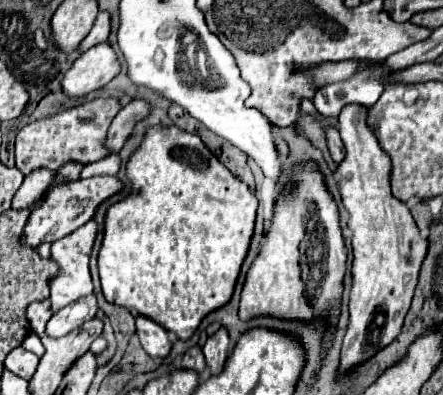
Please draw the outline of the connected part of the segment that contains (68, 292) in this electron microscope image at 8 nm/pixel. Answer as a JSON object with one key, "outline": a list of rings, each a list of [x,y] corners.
{"outline":[[[89,220],[87,224],[79,226],[71,234],[67,234],[67,238],[61,238],[51,244],[51,258],[59,266],[59,272],[49,280],[49,290],[51,290],[49,300],[51,300],[53,312],[59,312],[63,306],[71,304],[73,300],[93,294],[93,282],[91,282],[91,274],[89,274],[89,254],[93,248],[95,232],[97,232],[97,224],[93,220]]]}

